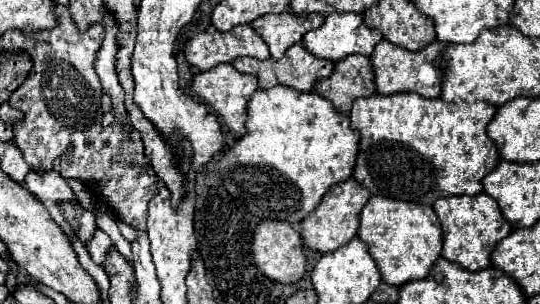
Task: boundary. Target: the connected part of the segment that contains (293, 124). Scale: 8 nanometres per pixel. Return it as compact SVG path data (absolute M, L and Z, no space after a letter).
M275 85L267 91L257 89L247 103L245 129L247 133L237 139L229 151L221 151L217 175L227 193L233 199L239 199L259 219L287 219L299 223L303 219L299 207L305 207L311 213L331 185L351 177L353 159L357 157L357 131L351 131L347 115L335 111L330 101L313 91L299 93L285 85Z

